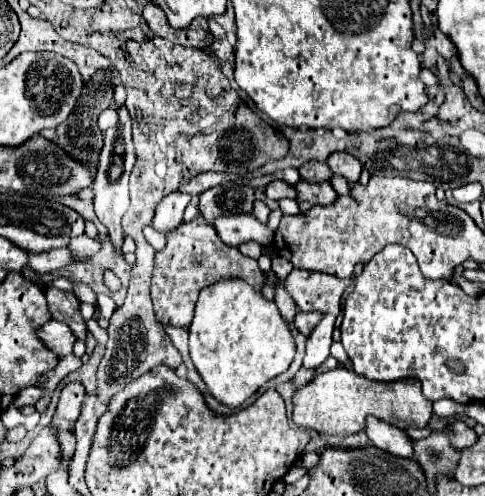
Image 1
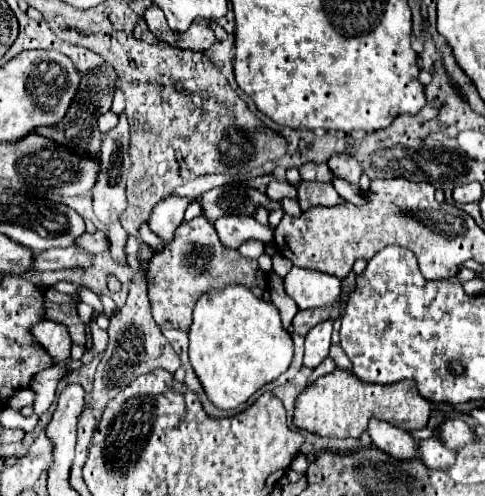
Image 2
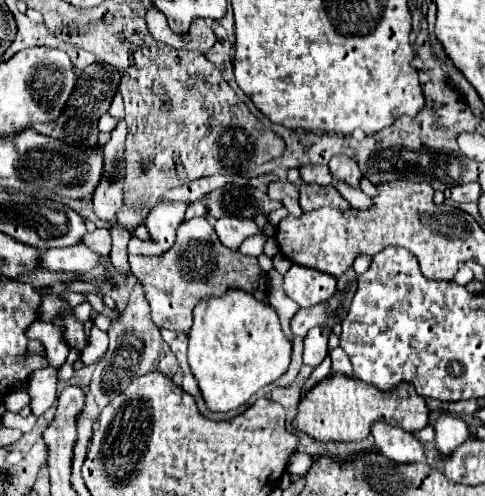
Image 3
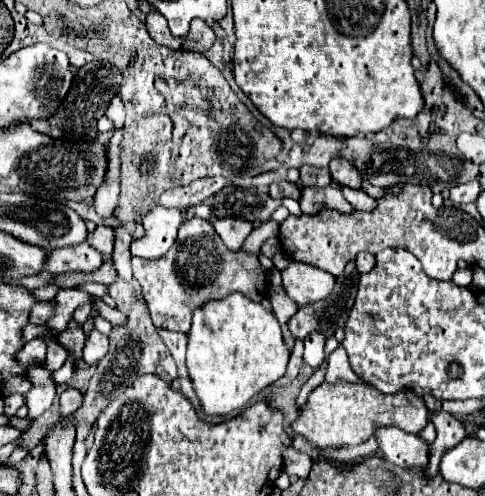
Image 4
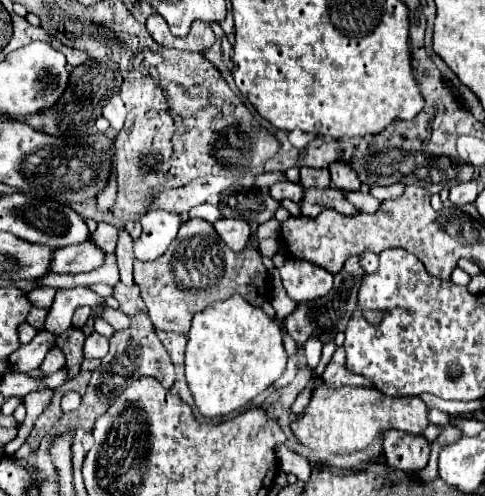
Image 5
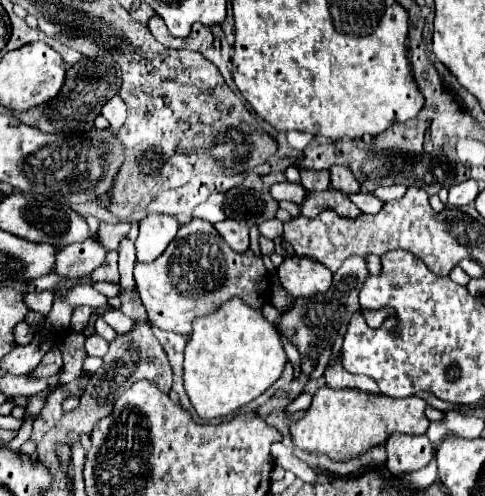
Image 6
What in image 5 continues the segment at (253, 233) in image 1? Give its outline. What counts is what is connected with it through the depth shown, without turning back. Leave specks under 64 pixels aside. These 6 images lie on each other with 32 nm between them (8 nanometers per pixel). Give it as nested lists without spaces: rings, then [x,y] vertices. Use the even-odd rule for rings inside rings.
[[[218,220],[214,222],[216,232],[220,234],[220,238],[228,244],[228,248],[242,252],[248,246],[250,240],[250,226],[244,220]]]

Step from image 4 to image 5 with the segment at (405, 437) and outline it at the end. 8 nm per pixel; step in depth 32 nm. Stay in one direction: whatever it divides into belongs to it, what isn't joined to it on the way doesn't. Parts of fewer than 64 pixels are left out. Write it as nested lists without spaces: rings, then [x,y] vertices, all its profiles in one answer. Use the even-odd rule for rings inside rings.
[[[384,432],[382,446],[384,446],[386,464],[394,470],[416,472],[424,468],[430,458],[430,442],[424,436]]]

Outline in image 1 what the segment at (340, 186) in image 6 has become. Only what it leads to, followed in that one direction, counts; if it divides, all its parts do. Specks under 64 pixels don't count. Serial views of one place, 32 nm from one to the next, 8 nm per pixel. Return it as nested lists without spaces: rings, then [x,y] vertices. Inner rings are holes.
[[[334,152],[330,158],[328,158],[328,166],[334,174],[340,174],[344,176],[350,184],[356,184],[358,178],[360,178],[360,172],[362,172],[362,164],[358,158],[354,158],[352,154],[348,152]]]

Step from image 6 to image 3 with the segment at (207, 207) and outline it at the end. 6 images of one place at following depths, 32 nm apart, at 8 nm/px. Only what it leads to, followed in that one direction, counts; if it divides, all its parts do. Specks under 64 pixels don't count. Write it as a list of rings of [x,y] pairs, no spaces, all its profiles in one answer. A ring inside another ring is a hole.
[[[202,201],[195,202],[187,207],[185,212],[185,220],[191,220],[194,217],[206,217],[207,208]]]

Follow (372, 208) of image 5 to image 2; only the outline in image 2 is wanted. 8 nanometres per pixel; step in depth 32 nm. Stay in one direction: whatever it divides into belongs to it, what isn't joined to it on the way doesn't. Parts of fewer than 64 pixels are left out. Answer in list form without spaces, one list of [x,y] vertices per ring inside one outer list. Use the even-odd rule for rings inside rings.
[[[332,180],[332,186],[336,188],[336,192],[344,198],[344,200],[350,200],[350,202],[358,202],[358,204],[364,204],[364,198],[346,182],[346,180]]]

